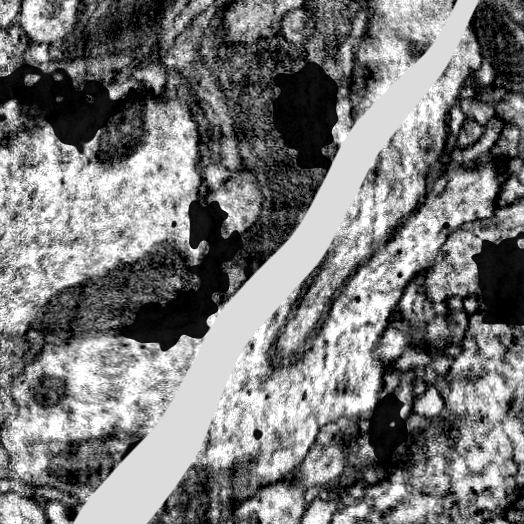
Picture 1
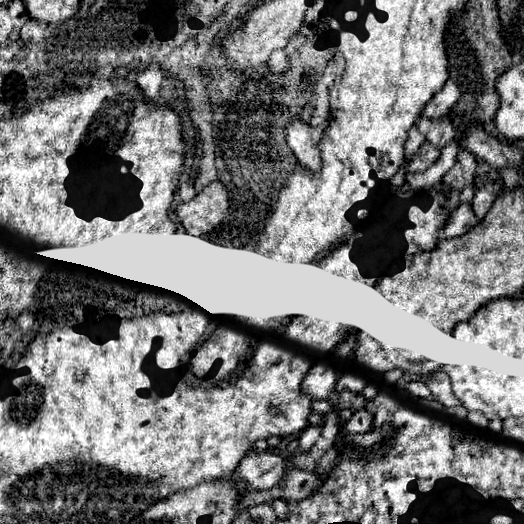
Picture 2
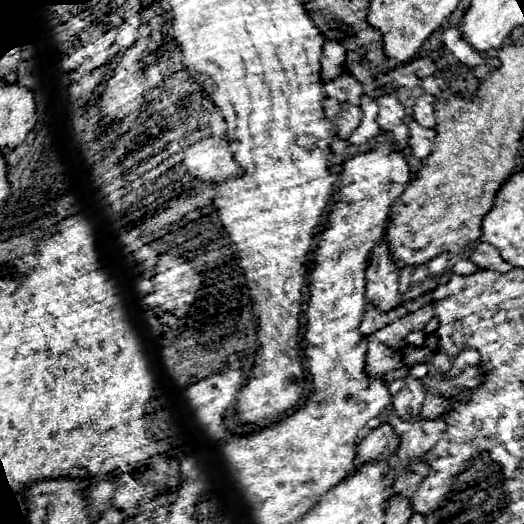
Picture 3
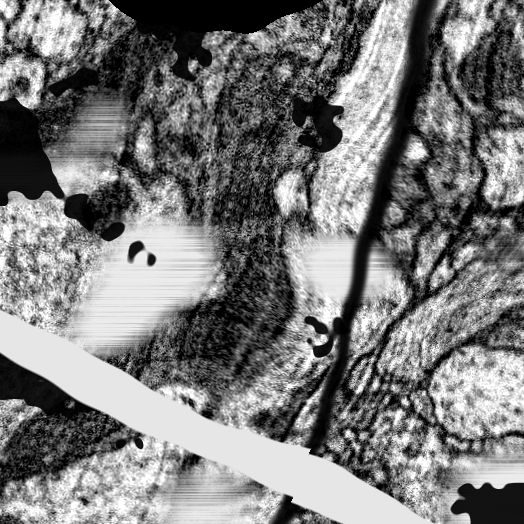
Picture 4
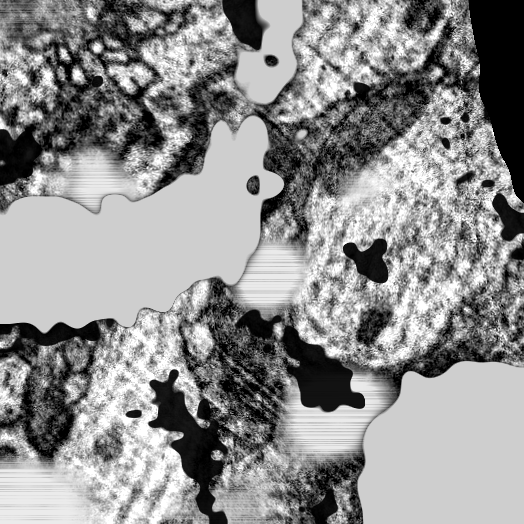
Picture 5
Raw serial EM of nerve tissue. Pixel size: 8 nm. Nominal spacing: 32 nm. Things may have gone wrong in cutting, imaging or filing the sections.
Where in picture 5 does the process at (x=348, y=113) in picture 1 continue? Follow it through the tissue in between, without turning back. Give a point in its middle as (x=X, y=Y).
(x=199, y=339)

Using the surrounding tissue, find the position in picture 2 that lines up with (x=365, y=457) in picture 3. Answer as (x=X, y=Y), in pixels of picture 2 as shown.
(x=247, y=467)

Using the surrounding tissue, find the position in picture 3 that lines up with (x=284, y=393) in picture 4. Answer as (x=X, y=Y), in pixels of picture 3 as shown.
(x=288, y=343)

